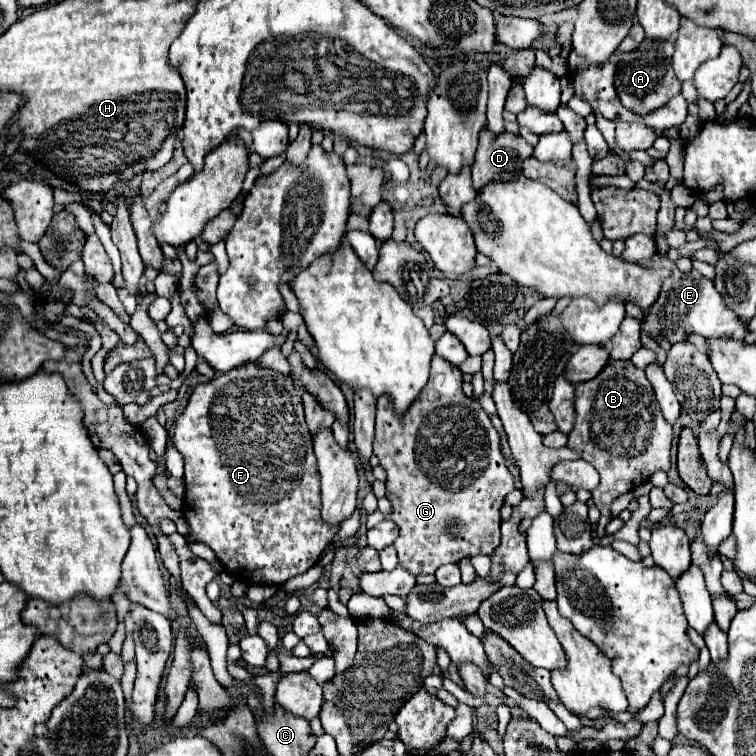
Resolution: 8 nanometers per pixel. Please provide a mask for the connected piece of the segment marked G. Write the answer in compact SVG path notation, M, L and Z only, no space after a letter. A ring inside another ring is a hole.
M433 355L427 387L423 387L419 399L415 399L413 407L409 407L403 415L395 415L389 395L381 395L377 399L373 453L387 471L387 499L393 509L387 515L381 511L371 513L367 517L367 529L385 519L395 521L401 529L395 541L399 563L413 575L435 573L437 567L459 563L465 557L491 555L491 551L495 551L501 543L499 509L505 503L505 495L515 489L513 475L499 451L499 433L481 405L475 399L465 397L461 389L461 375L459 367L451 367L451 363Z

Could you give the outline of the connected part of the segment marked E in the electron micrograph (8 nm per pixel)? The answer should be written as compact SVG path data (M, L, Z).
M655 255L655 259L647 259L638 263L647 269L669 269L671 275L663 281L663 287L659 291L657 301L653 303L651 315L643 323L643 329L647 335L661 333L671 343L679 343L685 339L687 333L699 333L705 339L709 337L735 337L743 339L749 333L747 323L743 323L731 309L723 303L723 297L719 297L719 291L715 289L715 283L703 275L699 275L695 269L689 273L683 273L675 267L675 263L667 255Z

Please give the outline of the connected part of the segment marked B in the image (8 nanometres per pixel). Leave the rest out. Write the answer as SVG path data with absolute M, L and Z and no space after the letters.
M609 361L609 365L595 379L579 383L575 387L575 409L577 409L577 421L575 421L575 429L569 435L567 447L575 449L601 475L601 483L593 491L593 503L601 511L601 519L597 523L597 537L603 537L605 527L611 521L611 511L609 511L611 503L619 495L633 491L635 483L645 483L651 477L651 473L659 469L669 471L673 427L663 419L663 413L659 411L659 403L655 399L651 383L645 377L645 371L637 369L631 361Z

